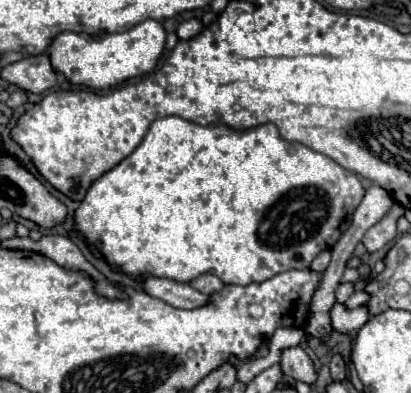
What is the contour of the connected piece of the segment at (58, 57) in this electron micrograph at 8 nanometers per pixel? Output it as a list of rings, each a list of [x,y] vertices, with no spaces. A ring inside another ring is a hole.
[[[144,20],[134,28],[120,34],[76,34],[62,32],[48,46],[48,56],[52,58],[52,66],[56,66],[58,74],[64,74],[70,84],[88,86],[94,90],[106,90],[116,84],[122,84],[130,78],[142,76],[150,72],[164,50],[166,32],[160,22]]]

